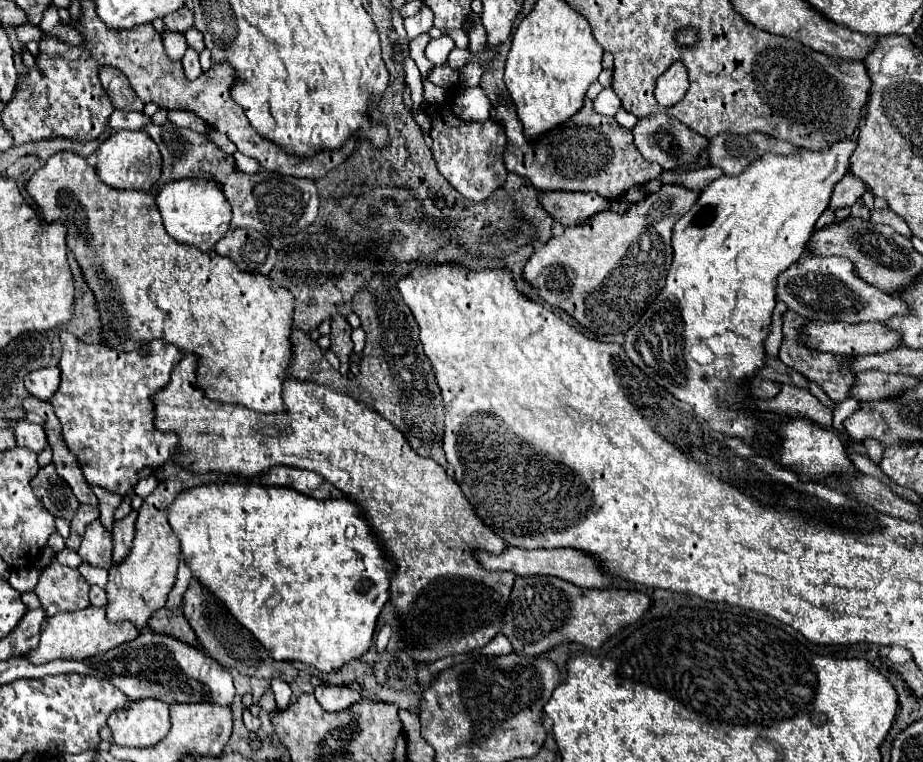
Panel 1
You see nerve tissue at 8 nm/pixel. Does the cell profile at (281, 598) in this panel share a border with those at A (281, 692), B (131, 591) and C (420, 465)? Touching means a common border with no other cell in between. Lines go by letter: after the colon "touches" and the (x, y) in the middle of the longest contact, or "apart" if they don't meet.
A: apart
B: touches (175, 498)
C: touches (376, 538)

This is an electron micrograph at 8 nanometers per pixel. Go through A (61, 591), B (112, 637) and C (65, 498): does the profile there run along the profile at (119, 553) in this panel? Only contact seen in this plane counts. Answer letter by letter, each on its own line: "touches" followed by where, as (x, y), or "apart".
A: apart
B: apart
C: apart

